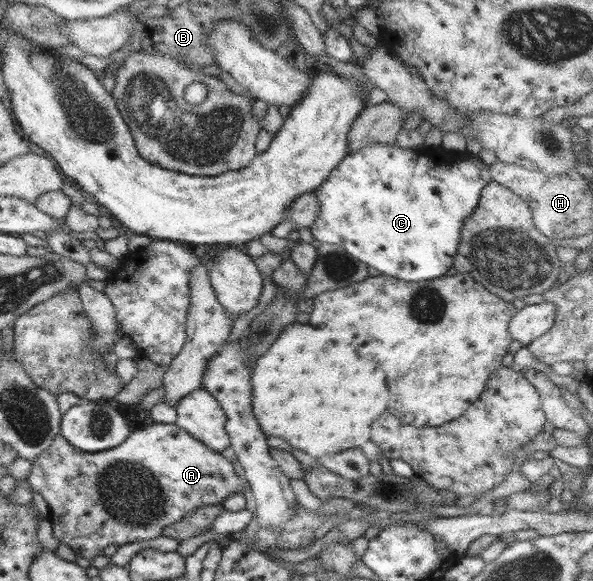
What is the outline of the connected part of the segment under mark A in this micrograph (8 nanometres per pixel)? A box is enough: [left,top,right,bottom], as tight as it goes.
[25,422,244,561]

